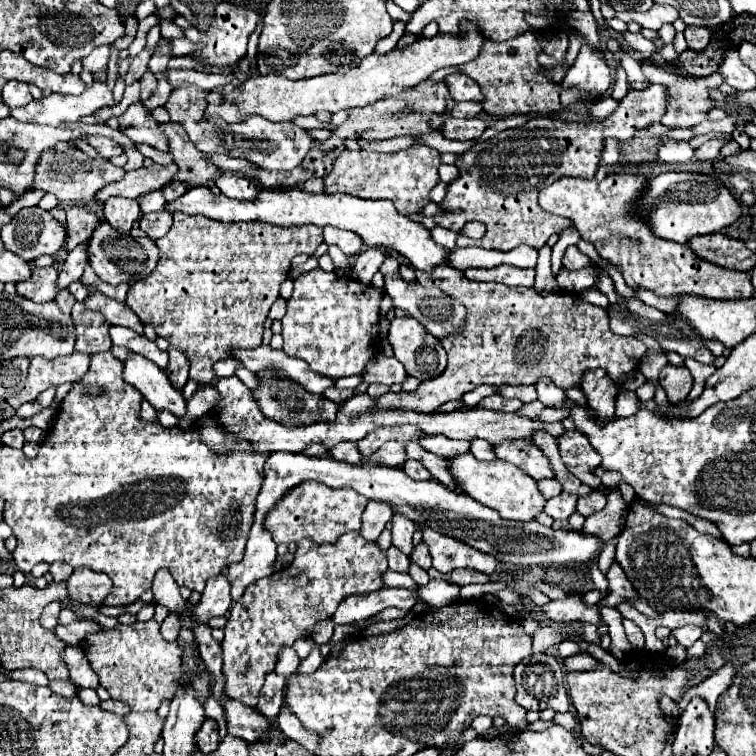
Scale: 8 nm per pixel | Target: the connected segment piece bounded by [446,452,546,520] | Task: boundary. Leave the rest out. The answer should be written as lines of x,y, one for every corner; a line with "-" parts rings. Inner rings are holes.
472,452
454,456
454,458
446,458
446,462
448,462
448,470
452,472
454,482
468,496
472,496
474,500
478,500
480,504
498,510
502,518
510,518
510,520
532,520
544,508
546,498
538,492
536,482
522,468
516,468
514,464
508,464
504,460
482,462
482,460
474,458

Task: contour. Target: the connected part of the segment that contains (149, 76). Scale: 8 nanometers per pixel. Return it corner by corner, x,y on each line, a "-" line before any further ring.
148,70
142,78
140,78
140,84
142,84
142,92
140,92
140,100
144,102
144,100
148,100
150,96
152,96
152,92
156,90
156,86
158,86
158,80
156,80
156,76

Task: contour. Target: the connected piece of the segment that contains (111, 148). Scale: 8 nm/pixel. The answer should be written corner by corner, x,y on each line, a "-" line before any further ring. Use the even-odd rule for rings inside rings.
88,136
88,144
92,146
92,148
96,148
98,152
100,152
100,156
102,158
112,158
112,156
120,156
124,150
122,150
122,146
120,144
116,144
114,140
110,140
110,138
104,138
104,136

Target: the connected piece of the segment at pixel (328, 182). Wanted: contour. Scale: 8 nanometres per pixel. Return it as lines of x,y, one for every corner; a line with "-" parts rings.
412,144
406,150
380,154
366,150
344,150
332,164
328,176
324,176
324,192
326,194
350,194
368,200
392,200
396,210
402,214
418,214
430,202
430,190
440,182
438,166
440,152
426,144

